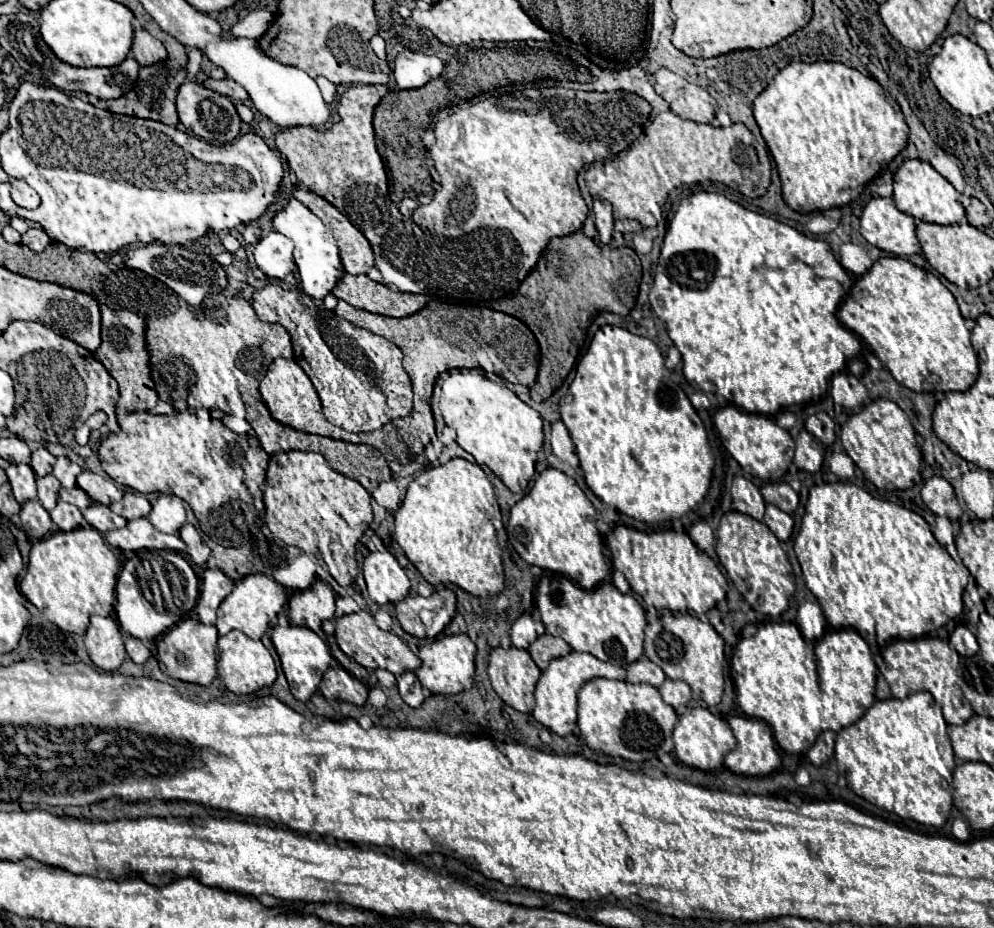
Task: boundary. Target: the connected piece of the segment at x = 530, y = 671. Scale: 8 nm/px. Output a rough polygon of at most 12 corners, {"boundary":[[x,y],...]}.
{"boundary":[[492,649],[488,675],[506,705],[534,709],[540,669],[528,651]]}

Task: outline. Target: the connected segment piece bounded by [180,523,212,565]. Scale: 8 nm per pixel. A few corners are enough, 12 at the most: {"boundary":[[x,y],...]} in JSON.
{"boundary":[[186,523],[180,537],[196,565],[204,565],[210,547],[194,525]]}

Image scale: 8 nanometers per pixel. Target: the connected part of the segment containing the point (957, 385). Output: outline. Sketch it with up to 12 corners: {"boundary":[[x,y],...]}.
{"boundary":[[880,257],[838,317],[912,391],[966,391],[954,295]]}

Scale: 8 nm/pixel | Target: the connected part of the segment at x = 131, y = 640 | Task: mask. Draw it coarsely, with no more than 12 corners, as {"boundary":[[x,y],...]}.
{"boundary":[[126,637],[126,653],[134,663],[146,663],[150,649],[136,637]]}

